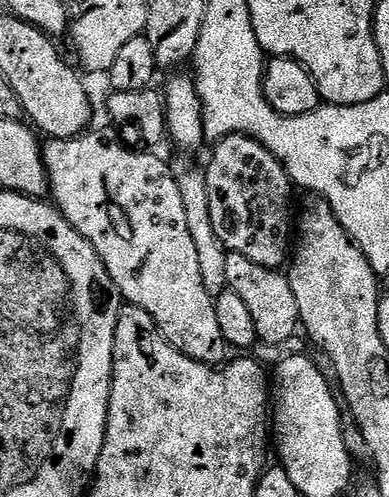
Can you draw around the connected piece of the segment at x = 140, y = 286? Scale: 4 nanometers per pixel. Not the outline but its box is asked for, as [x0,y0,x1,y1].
[42,132,228,367]

